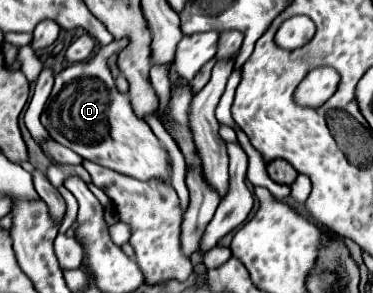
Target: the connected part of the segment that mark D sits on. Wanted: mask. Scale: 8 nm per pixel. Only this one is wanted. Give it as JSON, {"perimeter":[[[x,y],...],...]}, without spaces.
{"perimeter":[[[127,39],[113,41],[93,59],[59,71],[55,75],[53,91],[41,113],[41,123],[57,143],[73,149],[83,159],[139,181],[149,181],[155,177],[167,179],[169,159],[165,147],[155,137],[151,127],[133,113],[129,97],[117,91],[115,79],[111,79],[111,71],[107,67],[107,59],[118,54],[125,45]]]}

